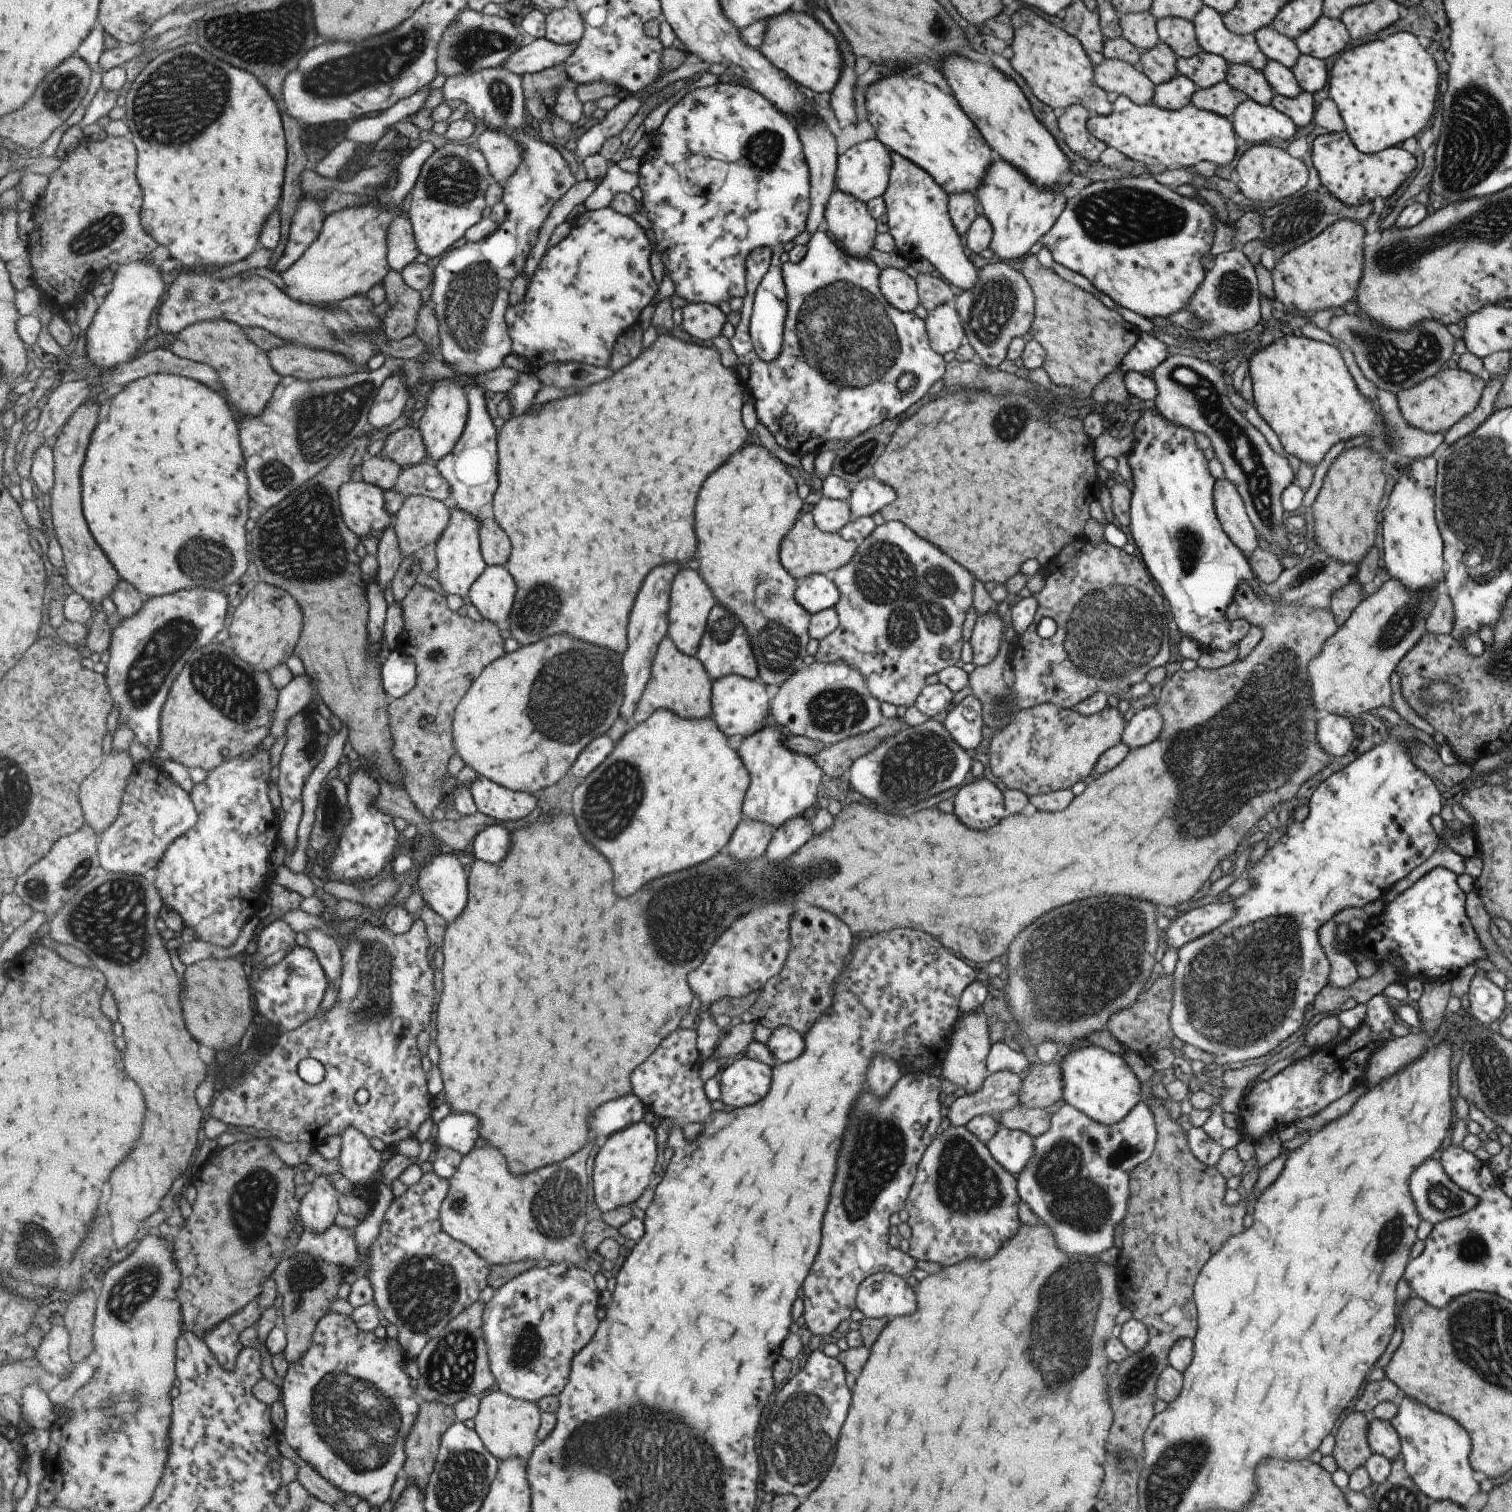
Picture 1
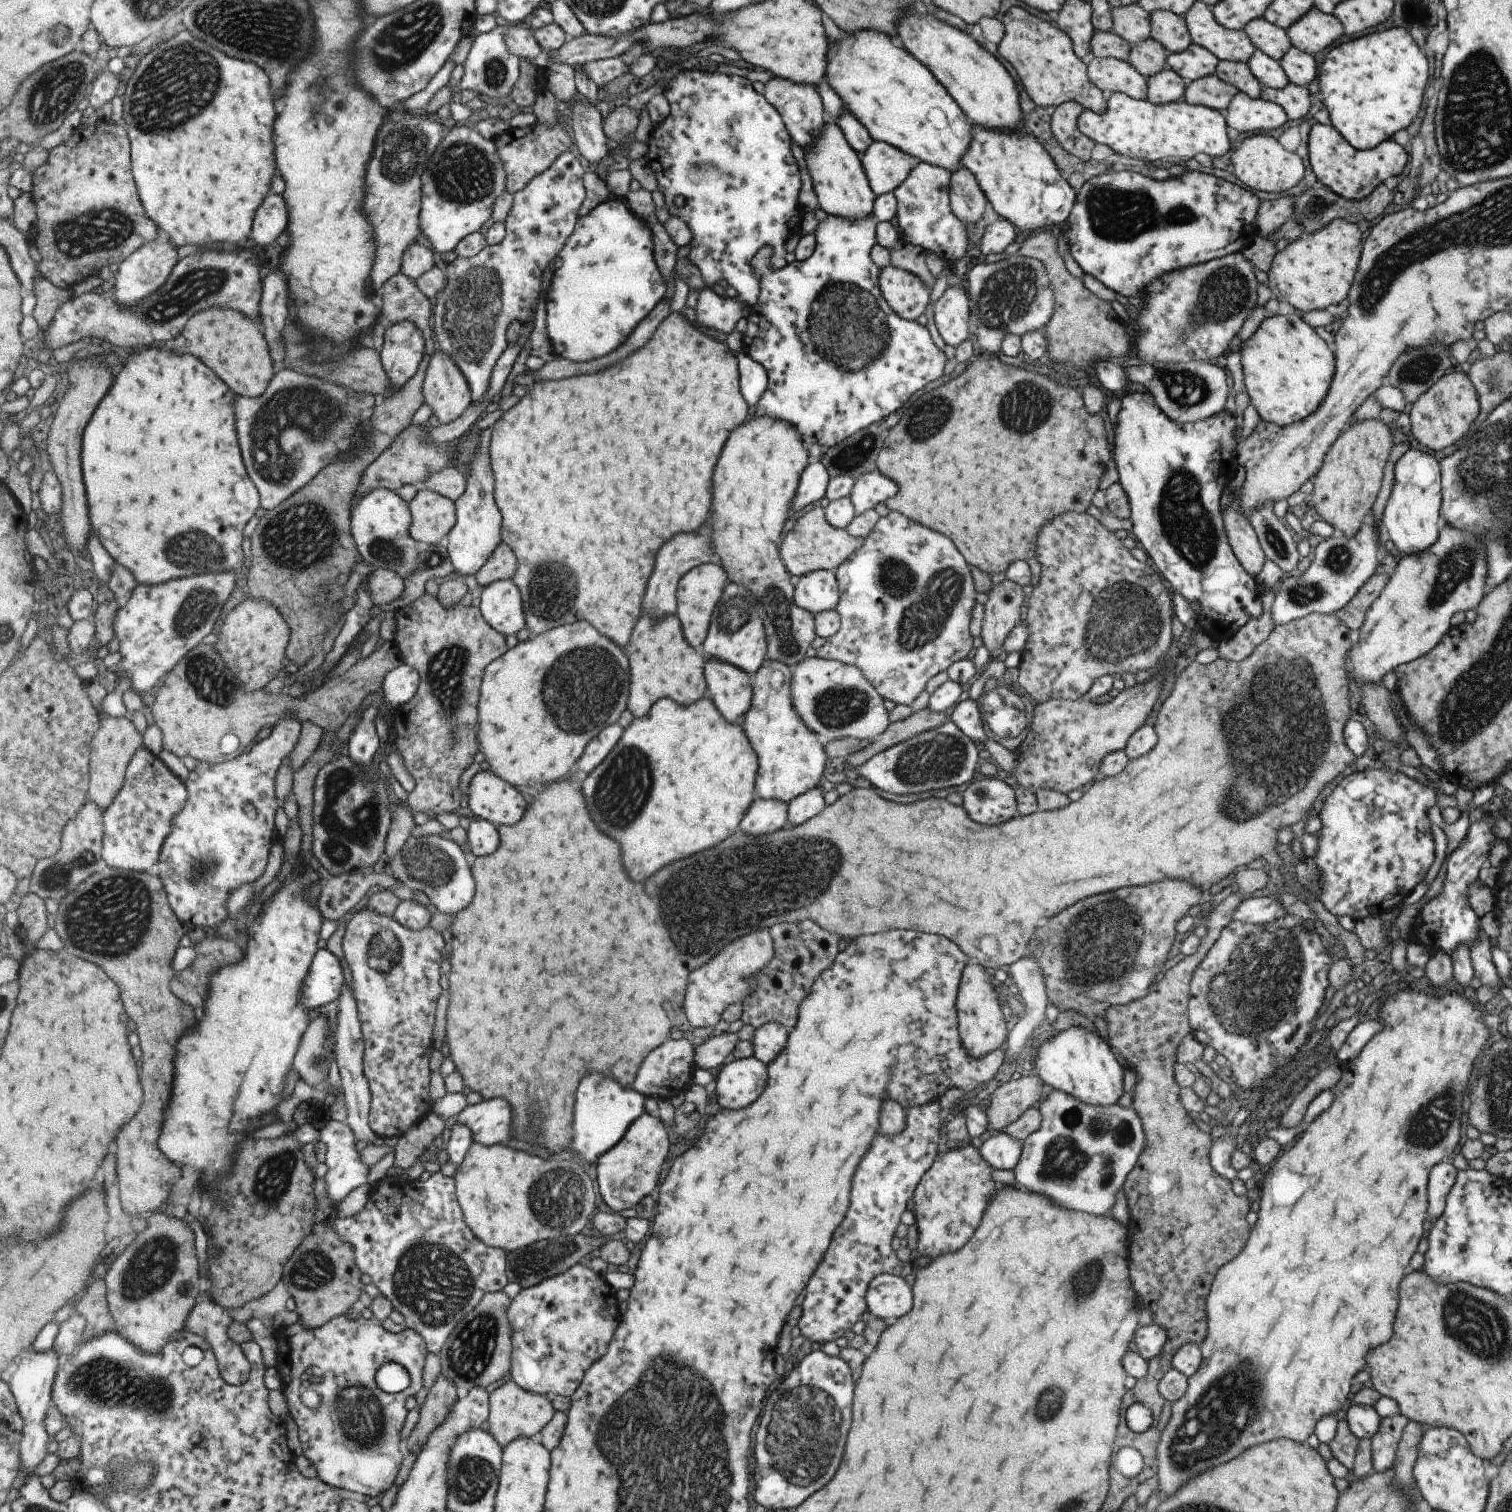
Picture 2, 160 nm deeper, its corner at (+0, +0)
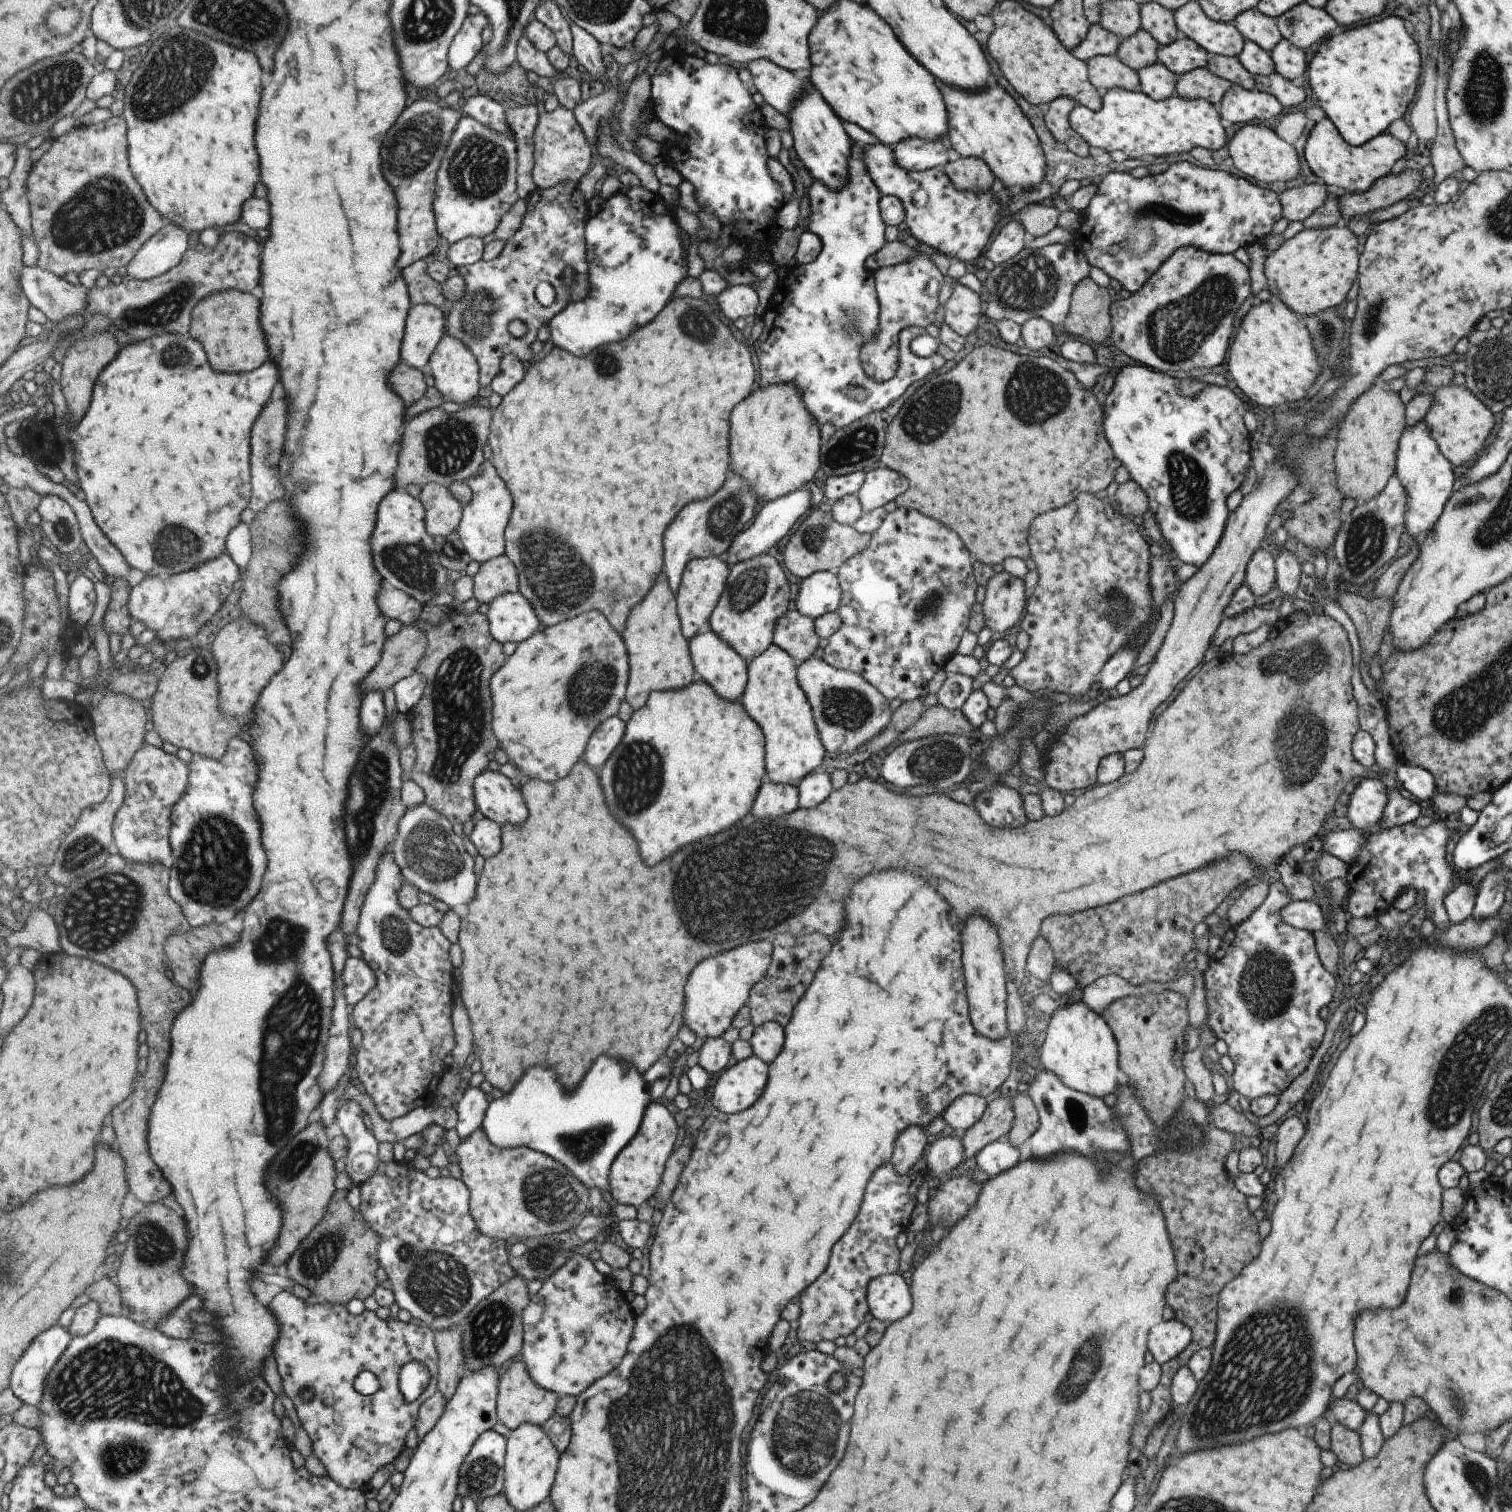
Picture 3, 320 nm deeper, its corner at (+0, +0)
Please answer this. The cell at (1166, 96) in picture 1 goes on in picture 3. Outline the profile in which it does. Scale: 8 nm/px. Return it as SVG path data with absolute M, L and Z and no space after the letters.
M1159 61L1140 68L1137 72L1139 91L1153 100L1161 100L1174 94L1177 75L1167 70Z

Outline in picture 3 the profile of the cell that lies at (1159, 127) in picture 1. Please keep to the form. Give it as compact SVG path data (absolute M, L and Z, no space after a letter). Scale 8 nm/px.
M1113 87L1105 91L1101 108L1093 112L1083 105L1076 104L1068 114L1069 126L1089 145L1102 148L1107 152L1119 150L1129 158L1144 159L1142 154L1152 154L1152 160L1158 160L1164 155L1188 152L1195 147L1219 150L1225 144L1225 132L1219 123L1217 109L1203 99L1186 99L1177 94L1171 94L1161 100L1153 100L1144 92L1130 91Z

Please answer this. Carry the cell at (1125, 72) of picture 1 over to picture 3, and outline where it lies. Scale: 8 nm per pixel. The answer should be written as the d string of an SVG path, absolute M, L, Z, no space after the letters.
M1097 55L1086 60L1089 82L1099 92L1105 92L1113 87L1130 91L1139 91L1139 79L1127 65L1124 65L1117 55Z

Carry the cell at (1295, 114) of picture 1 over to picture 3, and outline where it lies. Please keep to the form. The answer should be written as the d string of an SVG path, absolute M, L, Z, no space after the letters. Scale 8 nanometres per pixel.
M1275 71L1265 76L1252 75L1252 79L1255 90L1271 94L1283 108L1295 108L1305 98L1305 92L1299 82L1285 80Z

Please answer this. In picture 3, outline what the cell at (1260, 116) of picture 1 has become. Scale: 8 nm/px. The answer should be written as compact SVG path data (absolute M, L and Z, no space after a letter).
M1231 85L1221 97L1218 115L1231 124L1249 124L1253 120L1267 120L1281 112L1282 106L1271 94L1247 90L1239 85Z

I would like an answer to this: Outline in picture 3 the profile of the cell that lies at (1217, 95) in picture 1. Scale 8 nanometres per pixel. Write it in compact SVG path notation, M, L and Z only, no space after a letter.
M1205 67L1194 68L1177 76L1174 94L1186 99L1207 100L1216 109L1219 101L1232 84L1211 74Z

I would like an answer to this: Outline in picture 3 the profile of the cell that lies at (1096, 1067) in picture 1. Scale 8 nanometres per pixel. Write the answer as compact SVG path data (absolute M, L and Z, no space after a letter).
M1081 999L1059 1006L1046 1027L1045 1039L1038 1048L1038 1061L1059 1080L1076 1091L1099 1097L1113 1094L1126 1082L1118 1065L1116 1042L1106 1020L1093 1012Z

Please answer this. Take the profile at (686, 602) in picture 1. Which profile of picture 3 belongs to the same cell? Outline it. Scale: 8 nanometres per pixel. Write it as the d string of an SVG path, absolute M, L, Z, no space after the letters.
M720 557L694 558L683 567L674 599L680 629L687 640L707 629L708 618L721 596L728 574L729 567Z

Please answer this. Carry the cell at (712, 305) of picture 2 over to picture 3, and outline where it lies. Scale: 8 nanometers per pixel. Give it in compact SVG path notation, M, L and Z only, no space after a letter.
M738 284L725 287L716 298L718 309L733 322L736 318L755 314L758 294L750 284Z

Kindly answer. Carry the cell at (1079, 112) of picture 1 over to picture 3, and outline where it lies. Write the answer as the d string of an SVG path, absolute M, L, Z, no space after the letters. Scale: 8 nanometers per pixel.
M1069 97L1054 98L1042 116L1051 138L1065 144L1065 148L1078 157L1087 157L1089 145L1069 126L1068 114L1077 103Z

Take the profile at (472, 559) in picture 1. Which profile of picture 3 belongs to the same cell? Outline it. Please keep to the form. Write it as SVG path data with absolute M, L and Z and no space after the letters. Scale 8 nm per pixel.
M485 460L478 474L469 479L468 483L474 495L472 501L464 507L462 523L457 532L472 560L486 563L506 554L506 530L513 515L513 494L491 460Z

